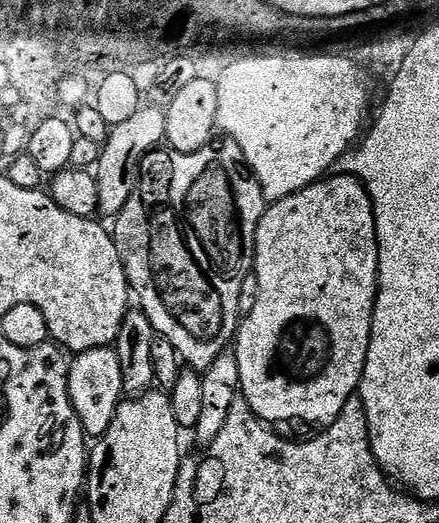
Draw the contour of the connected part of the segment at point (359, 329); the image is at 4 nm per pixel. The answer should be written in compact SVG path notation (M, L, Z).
M337 172L313 182L307 188L287 196L283 200L266 205L265 215L257 225L252 273L257 274L257 295L253 307L240 319L235 335L235 353L239 360L240 397L247 400L253 413L266 424L273 422L298 422L301 426L314 426L314 431L326 430L343 412L343 404L358 393L365 371L365 353L369 350L369 336L373 323L373 309L377 299L377 229L373 201L361 179L348 172Z

